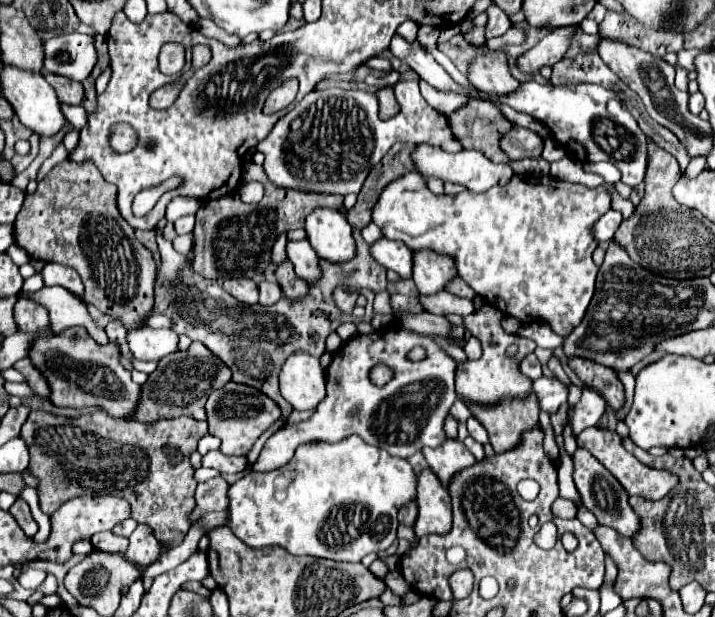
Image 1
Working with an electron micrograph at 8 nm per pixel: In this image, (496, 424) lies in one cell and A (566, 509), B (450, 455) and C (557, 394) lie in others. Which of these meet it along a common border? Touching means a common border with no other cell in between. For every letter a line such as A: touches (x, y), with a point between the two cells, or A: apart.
A: apart
B: apart
C: touches (537, 400)

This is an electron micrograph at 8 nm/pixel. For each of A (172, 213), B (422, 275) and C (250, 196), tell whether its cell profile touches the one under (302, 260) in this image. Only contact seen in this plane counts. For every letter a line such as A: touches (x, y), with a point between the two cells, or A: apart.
A: apart
B: apart
C: apart

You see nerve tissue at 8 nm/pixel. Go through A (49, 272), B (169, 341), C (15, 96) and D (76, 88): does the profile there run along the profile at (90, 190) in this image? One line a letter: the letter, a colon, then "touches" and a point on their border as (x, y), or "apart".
A: touches (75, 270)
B: touches (137, 329)
C: apart
D: apart

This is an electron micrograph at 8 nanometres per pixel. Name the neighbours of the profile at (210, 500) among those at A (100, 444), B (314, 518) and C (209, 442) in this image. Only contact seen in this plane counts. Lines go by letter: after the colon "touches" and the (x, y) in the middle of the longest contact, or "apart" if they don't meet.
A: touches (195, 504)
B: touches (227, 497)
C: apart

